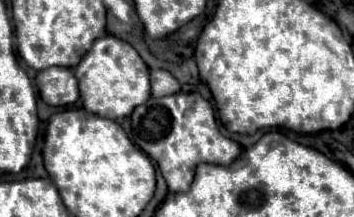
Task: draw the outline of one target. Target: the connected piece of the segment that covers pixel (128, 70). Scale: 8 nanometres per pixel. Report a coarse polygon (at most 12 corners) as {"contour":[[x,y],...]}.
{"contour":[[113,35],[75,67],[85,111],[127,117],[151,97],[147,65]]}

